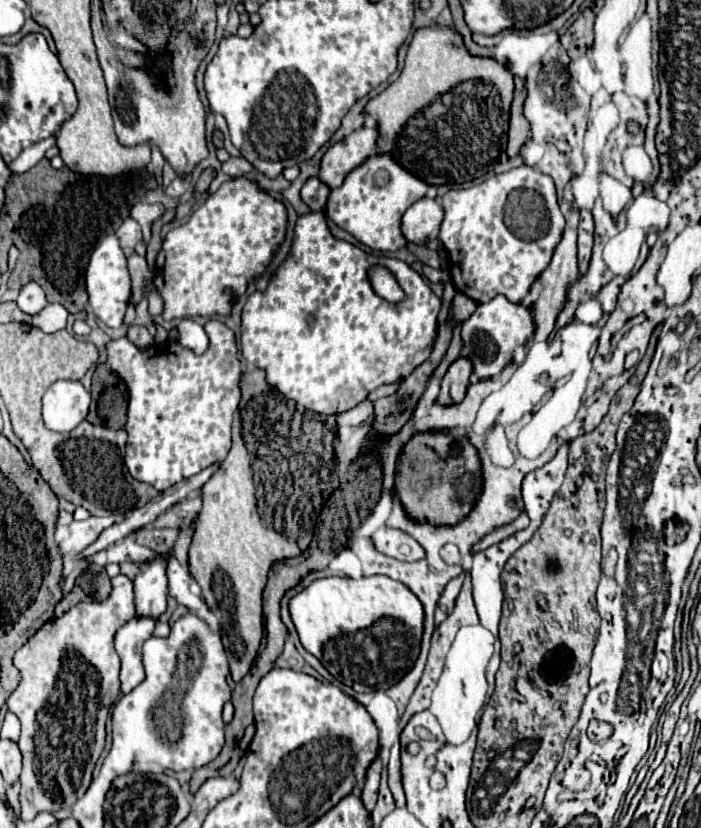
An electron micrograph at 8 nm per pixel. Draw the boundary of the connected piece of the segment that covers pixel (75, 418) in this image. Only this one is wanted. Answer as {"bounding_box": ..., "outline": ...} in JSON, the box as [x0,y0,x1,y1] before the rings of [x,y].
{"bounding_box":[42,380,91,432],"outline":[[[58,380],[42,398],[44,424],[52,432],[70,432],[86,420],[91,401],[91,393],[80,382]]]}

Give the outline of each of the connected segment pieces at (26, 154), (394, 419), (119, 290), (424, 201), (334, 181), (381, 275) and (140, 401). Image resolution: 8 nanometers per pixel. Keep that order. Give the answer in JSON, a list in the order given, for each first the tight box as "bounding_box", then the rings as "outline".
[{"bounding_box":[10,136,56,174],"outline":[[[50,136],[48,140],[42,140],[42,142],[38,142],[38,144],[26,148],[26,150],[10,164],[10,170],[16,172],[16,174],[22,174],[22,172],[30,170],[38,160],[44,158],[44,152],[46,152],[50,146],[54,146],[54,142],[56,142],[56,138]]]},{"bounding_box":[374,362,436,434],"outline":[[[424,362],[422,366],[418,366],[418,370],[414,370],[414,376],[410,378],[412,384],[400,384],[400,390],[392,396],[380,398],[374,402],[376,406],[376,418],[374,418],[374,428],[382,434],[394,434],[398,432],[406,420],[412,416],[412,410],[418,402],[418,398],[424,392],[424,384],[426,378],[432,374],[432,370],[436,368],[436,364],[432,362]]]},{"bounding_box":[86,234,130,328],"outline":[[[114,234],[106,236],[90,256],[86,268],[86,292],[92,306],[92,312],[110,328],[120,328],[124,320],[126,306],[130,302],[130,276],[126,270],[126,256],[120,248],[120,242]]]},{"bounding_box":[402,198,444,246],"outline":[[[420,198],[414,202],[402,218],[402,234],[408,242],[424,246],[440,236],[440,222],[444,218],[444,208],[438,198]]]},{"bounding_box":[318,126,376,188],"outline":[[[362,126],[360,130],[348,134],[344,140],[332,144],[322,156],[318,178],[330,188],[340,186],[352,168],[360,166],[368,156],[376,152],[376,140],[376,126]]]},{"bounding_box":[368,266,404,302],"outline":[[[372,266],[370,272],[368,272],[368,276],[370,276],[374,292],[380,298],[384,298],[388,302],[402,302],[404,300],[404,290],[398,286],[398,282],[396,282],[396,278],[394,278],[392,272],[388,272],[382,266]]]},{"bounding_box":[106,320,240,492],"outline":[[[208,320],[204,330],[210,338],[210,346],[204,354],[192,354],[192,350],[170,340],[164,346],[150,346],[146,350],[136,348],[128,338],[110,340],[106,344],[108,368],[120,376],[128,388],[128,420],[124,430],[128,432],[126,466],[130,474],[146,484],[152,484],[158,492],[172,484],[198,474],[214,462],[222,462],[230,450],[232,416],[240,404],[240,360],[234,332],[220,320]]]}]

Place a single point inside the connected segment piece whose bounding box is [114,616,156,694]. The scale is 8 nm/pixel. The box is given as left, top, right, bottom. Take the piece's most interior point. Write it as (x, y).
(129, 639)

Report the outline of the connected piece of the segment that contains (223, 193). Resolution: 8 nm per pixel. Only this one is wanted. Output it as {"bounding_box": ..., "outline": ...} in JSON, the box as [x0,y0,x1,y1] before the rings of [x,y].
{"bounding_box":[154,176,286,320],"outline":[[[236,176],[226,180],[214,194],[210,194],[204,204],[194,210],[190,220],[178,228],[172,228],[164,238],[164,248],[158,252],[158,266],[154,270],[154,286],[164,300],[164,320],[174,318],[194,318],[194,316],[214,316],[232,312],[234,296],[246,292],[248,284],[264,274],[266,266],[272,262],[280,244],[286,236],[286,208],[280,200],[272,198],[258,182],[246,176]]]}

